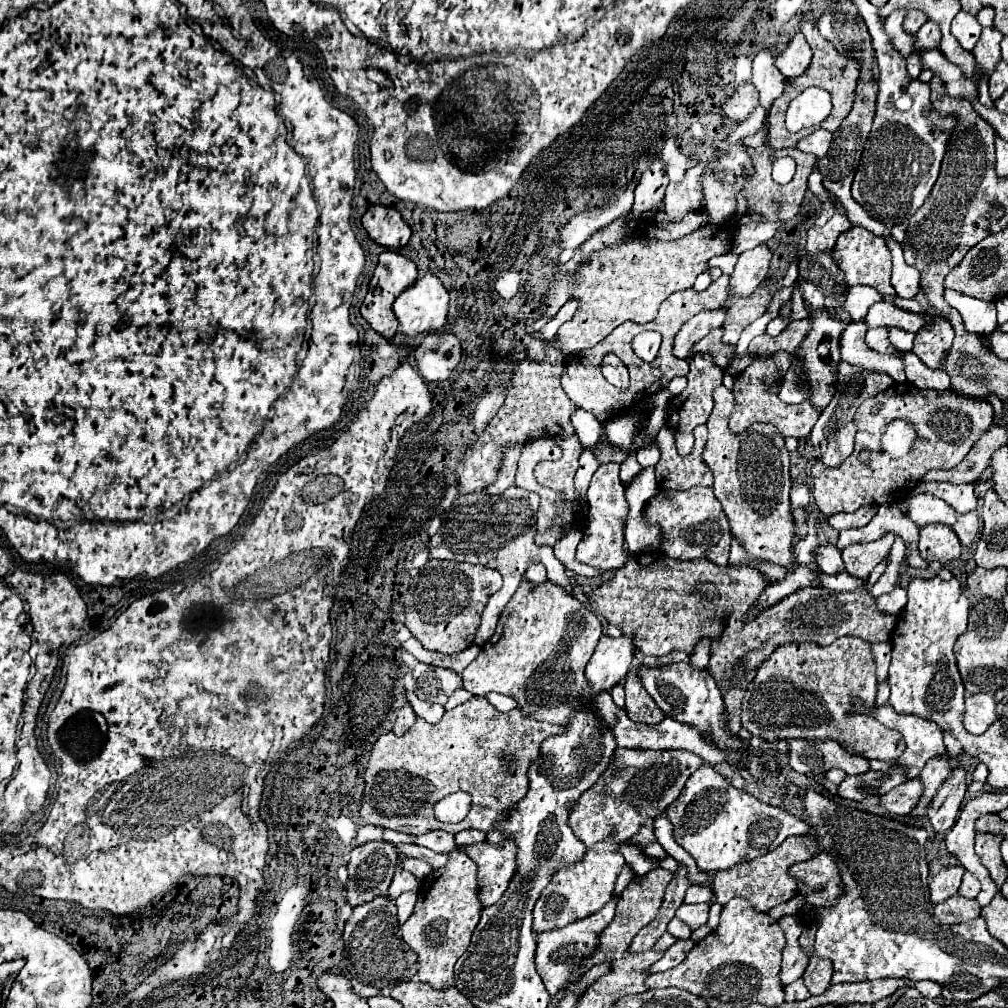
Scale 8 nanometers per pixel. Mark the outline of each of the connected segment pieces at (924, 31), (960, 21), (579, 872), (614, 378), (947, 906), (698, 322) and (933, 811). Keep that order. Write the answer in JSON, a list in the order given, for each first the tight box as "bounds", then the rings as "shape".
[{"bounds":[917,20,941,48],"shape":[[[927,20],[921,28],[919,28],[919,32],[917,32],[917,46],[919,48],[935,48],[937,44],[939,44],[939,40],[941,40],[941,32],[939,32],[939,26],[935,24],[935,22],[931,22],[931,20]]]},{"bounds":[951,10,981,50],"shape":[[[959,10],[957,16],[953,18],[951,22],[951,32],[953,36],[959,40],[959,44],[965,48],[965,50],[973,50],[975,42],[979,40],[979,34],[981,34],[981,26],[979,22],[975,20],[973,14],[965,12],[965,10]]]},{"bounds":[533,840,625,932],"shape":[[[605,840],[595,844],[587,850],[587,854],[573,866],[559,870],[549,886],[541,892],[535,910],[533,910],[533,932],[545,932],[555,930],[561,926],[567,926],[569,922],[575,922],[579,918],[587,918],[589,914],[595,914],[613,898],[613,884],[621,872],[621,866],[625,866],[623,856],[617,852],[617,842]]]},{"bounds":[601,354,629,388],"shape":[[[609,354],[603,364],[601,364],[601,370],[603,370],[603,376],[617,388],[627,388],[629,386],[629,374],[627,374],[627,366],[615,356],[615,354]]]},{"bounds":[935,894,981,924],"shape":[[[955,894],[953,898],[941,902],[935,906],[935,918],[941,920],[943,924],[961,924],[961,922],[971,922],[977,918],[981,912],[981,906],[975,900],[963,898]]]},{"bounds":[673,310,725,358],"shape":[[[709,310],[709,312],[701,312],[701,314],[693,316],[677,332],[673,354],[677,358],[685,358],[691,352],[693,344],[697,344],[701,340],[701,336],[705,336],[713,328],[723,326],[723,322],[725,322],[725,310]]]},{"bounds":[927,766,965,834],"shape":[[[955,766],[953,774],[945,780],[945,784],[939,788],[937,796],[927,808],[927,816],[937,834],[945,834],[953,826],[953,822],[957,822],[957,812],[961,808],[965,790],[965,770]]]}]

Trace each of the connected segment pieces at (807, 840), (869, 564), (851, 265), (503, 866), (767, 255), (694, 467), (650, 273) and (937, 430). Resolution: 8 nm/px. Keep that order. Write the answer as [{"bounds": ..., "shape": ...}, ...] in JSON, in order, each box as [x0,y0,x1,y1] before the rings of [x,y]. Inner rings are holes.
[{"bounds":[713,834,821,912],"shape":[[[803,834],[803,836],[791,836],[787,838],[781,846],[777,846],[773,852],[757,858],[757,860],[749,860],[749,862],[739,862],[737,866],[731,866],[729,870],[719,870],[713,876],[713,892],[715,892],[715,900],[719,904],[727,904],[731,898],[741,896],[745,900],[749,900],[749,904],[757,910],[757,912],[767,912],[769,908],[791,900],[797,894],[797,882],[795,878],[791,878],[787,874],[789,866],[795,862],[803,862],[809,860],[811,856],[815,856],[817,852],[821,852],[819,844],[815,842],[813,834]]]},{"bounds":[843,532,895,578],"shape":[[[887,532],[883,534],[883,538],[879,540],[873,540],[873,542],[857,542],[857,544],[851,544],[847,548],[843,548],[843,562],[845,562],[845,570],[853,576],[859,576],[859,578],[867,578],[873,568],[883,562],[883,558],[889,554],[893,542],[895,542],[895,534],[893,532]]]},{"bounds":[833,226,897,304],"shape":[[[853,226],[851,230],[847,230],[847,232],[843,232],[839,236],[837,246],[833,248],[833,260],[837,262],[839,270],[845,272],[847,286],[869,284],[869,286],[873,286],[883,296],[883,302],[895,304],[897,292],[891,286],[891,254],[889,254],[889,248],[887,248],[883,238],[867,232],[865,228]]]},{"bounds":[467,838,515,906],"shape":[[[509,838],[505,844],[475,844],[467,846],[467,856],[477,862],[477,880],[481,886],[483,906],[495,904],[507,890],[507,884],[515,872],[515,846]]]},{"bounds":[729,244,771,298],"shape":[[[765,244],[739,254],[739,260],[735,264],[735,272],[729,278],[731,298],[733,296],[737,296],[737,298],[749,296],[757,286],[763,284],[763,280],[767,278],[769,260],[771,260],[771,252]]]},{"bounds":[657,424,713,490],"shape":[[[701,424],[693,430],[695,446],[689,456],[679,456],[675,448],[675,436],[669,428],[661,428],[657,434],[657,446],[661,450],[661,460],[657,462],[657,482],[667,490],[689,490],[693,486],[711,486],[713,476],[709,466],[701,458],[701,450],[707,442],[707,426]]]},{"bounds":[559,224,731,352],"shape":[[[705,224],[699,230],[675,240],[675,242],[651,242],[651,244],[639,244],[639,242],[627,242],[627,244],[617,244],[617,246],[609,246],[601,252],[595,252],[591,256],[591,262],[585,264],[587,266],[587,282],[585,282],[585,266],[579,268],[577,272],[577,282],[579,288],[573,290],[571,298],[579,298],[579,310],[573,316],[573,320],[565,322],[559,328],[559,348],[563,352],[579,352],[585,348],[593,348],[597,342],[601,342],[613,328],[617,328],[619,324],[623,324],[625,320],[633,320],[639,324],[645,324],[649,320],[653,320],[657,316],[659,306],[663,304],[665,298],[669,298],[669,294],[677,292],[677,290],[687,290],[693,288],[693,282],[697,278],[697,274],[705,272],[707,260],[713,256],[723,254],[725,250],[729,250],[729,246],[725,244],[725,240],[731,236],[731,230],[727,224]]]},{"bounds":[811,382,993,517],"shape":[[[895,382],[887,390],[873,398],[867,398],[855,412],[857,436],[853,454],[837,468],[825,468],[817,461],[811,468],[813,497],[817,507],[827,517],[838,512],[855,512],[861,504],[885,504],[899,502],[909,494],[923,478],[925,472],[941,468],[951,470],[965,458],[977,438],[993,424],[993,406],[987,400],[959,396],[951,390],[921,390],[909,382]],[[881,404],[879,412],[873,414],[873,406]],[[907,418],[917,428],[913,448],[903,458],[893,458],[881,452],[879,438],[885,432],[887,420]]]}]

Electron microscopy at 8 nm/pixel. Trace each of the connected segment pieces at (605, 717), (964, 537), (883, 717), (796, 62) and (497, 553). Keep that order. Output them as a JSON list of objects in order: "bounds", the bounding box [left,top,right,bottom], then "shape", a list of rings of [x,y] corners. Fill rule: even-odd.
[{"bounds":[593,694,730,765],"shape":[[[597,694],[597,698],[593,698],[593,710],[597,710],[597,718],[601,718],[601,722],[605,722],[609,726],[609,730],[613,730],[617,746],[621,746],[621,748],[649,748],[649,750],[677,750],[677,748],[681,748],[681,750],[689,750],[689,752],[701,756],[704,761],[708,761],[712,765],[730,762],[730,756],[721,750],[717,750],[715,746],[707,744],[701,738],[701,734],[697,732],[697,728],[685,726],[685,724],[681,724],[669,716],[663,722],[659,722],[657,726],[637,724],[627,716],[625,708],[615,706],[611,694]]]},{"bounds":[953,512,979,548],"shape":[[[977,512],[961,514],[961,516],[957,518],[957,522],[953,524],[953,530],[955,530],[955,534],[959,536],[959,540],[961,540],[963,546],[973,548],[977,536],[979,536],[979,518],[977,518]]]},{"bounds":[873,704,947,778],"shape":[[[889,704],[875,708],[873,716],[887,728],[899,730],[903,734],[907,748],[897,762],[907,766],[907,778],[915,778],[915,772],[921,772],[929,758],[947,752],[943,744],[943,732],[931,720],[911,714],[897,714]]]},{"bounds":[775,32,811,80],"shape":[[[797,32],[793,36],[793,40],[789,42],[787,50],[775,58],[775,66],[789,80],[795,76],[801,76],[807,70],[809,62],[811,62],[811,48],[809,48],[809,44],[801,32]]]},{"bounds":[429,486,601,644],"shape":[[[511,486],[505,492],[501,492],[499,496],[497,494],[491,496],[485,492],[465,494],[465,496],[457,498],[455,504],[451,504],[451,510],[453,510],[453,514],[445,516],[441,528],[431,536],[431,546],[429,546],[431,558],[483,564],[489,568],[497,568],[503,576],[501,590],[491,596],[491,602],[487,602],[487,606],[483,610],[481,628],[477,630],[477,638],[473,644],[485,644],[493,636],[493,630],[497,626],[497,618],[499,618],[501,610],[505,608],[505,602],[509,602],[509,598],[517,590],[523,576],[535,584],[541,584],[547,580],[547,572],[549,572],[551,582],[557,582],[569,594],[574,595],[572,586],[569,586],[569,578],[565,574],[565,568],[569,568],[571,572],[581,574],[581,576],[601,574],[601,570],[591,568],[587,564],[579,564],[575,560],[575,548],[583,538],[585,524],[587,524],[587,512],[583,512],[585,522],[571,528],[569,532],[565,532],[565,536],[561,540],[557,540],[557,544],[551,548],[551,546],[537,546],[535,544],[539,498],[537,498],[537,494],[521,490],[519,486]],[[553,552],[563,564],[553,556]],[[535,562],[541,562],[541,564],[535,564]]]}]

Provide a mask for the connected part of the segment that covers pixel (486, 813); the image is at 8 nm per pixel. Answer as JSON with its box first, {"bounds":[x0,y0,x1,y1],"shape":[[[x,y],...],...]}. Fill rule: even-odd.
{"bounds":[361,696,565,834],"shape":[[[473,696],[469,702],[447,710],[437,724],[417,718],[413,728],[403,736],[387,732],[375,742],[365,770],[361,816],[373,826],[407,834],[423,834],[429,830],[457,834],[469,828],[489,834],[501,820],[509,818],[511,808],[529,792],[527,770],[541,752],[541,742],[563,732],[565,726],[537,722],[517,708],[501,713],[483,696]],[[501,752],[509,752],[513,758],[511,774],[501,768]],[[459,790],[473,796],[471,812],[457,824],[439,822],[433,806],[443,796]]]}

